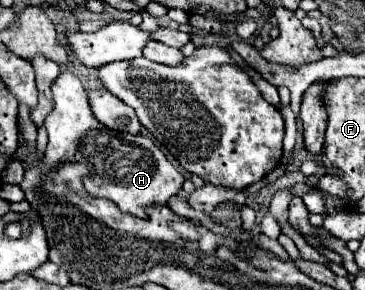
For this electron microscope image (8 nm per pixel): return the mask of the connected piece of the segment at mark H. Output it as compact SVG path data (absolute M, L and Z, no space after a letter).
M62 71L52 83L52 95L56 105L44 121L44 127L50 137L44 153L44 163L48 165L56 165L60 161L84 163L92 173L92 177L84 177L84 187L88 195L112 199L124 213L132 213L144 219L146 217L144 207L152 203L166 205L166 201L182 189L184 183L182 173L174 169L174 165L154 145L150 137L116 133L104 127L100 121L96 121L88 105L86 91L76 75L72 75L70 71Z

